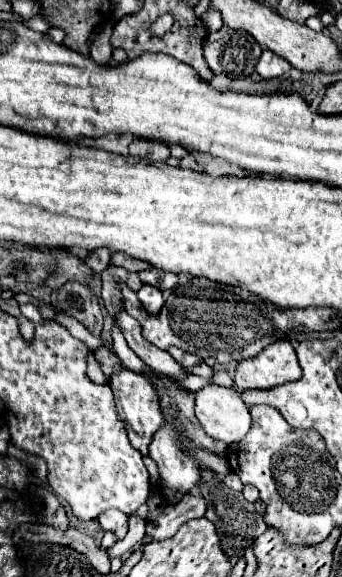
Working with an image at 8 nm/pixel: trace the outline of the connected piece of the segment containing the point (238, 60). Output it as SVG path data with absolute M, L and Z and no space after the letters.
M223 25L203 45L203 55L213 73L247 77L261 57L259 43L247 31L233 31Z

